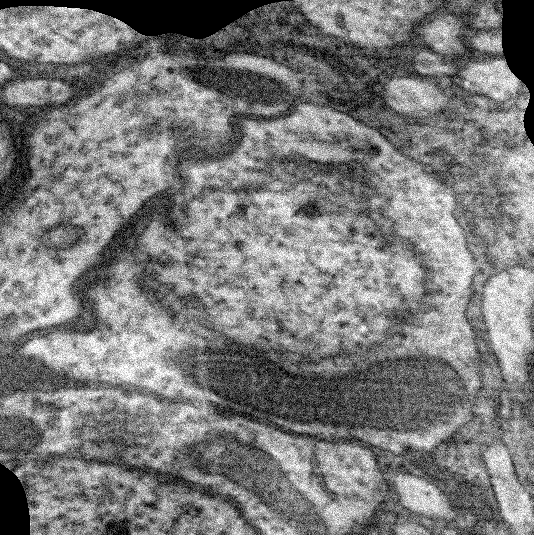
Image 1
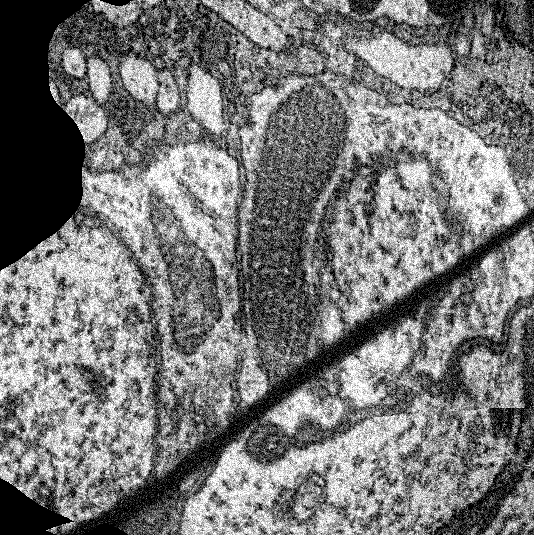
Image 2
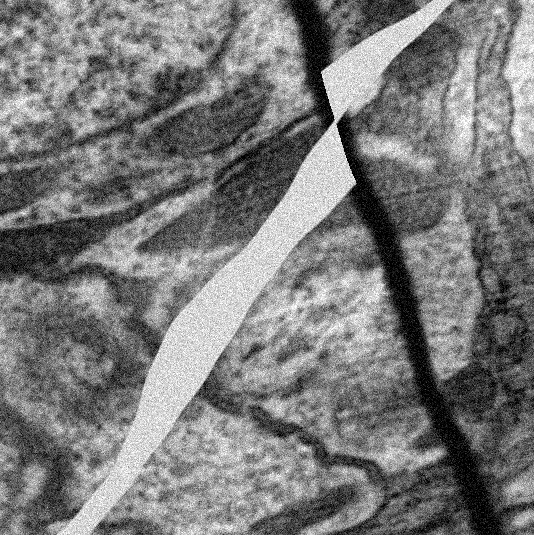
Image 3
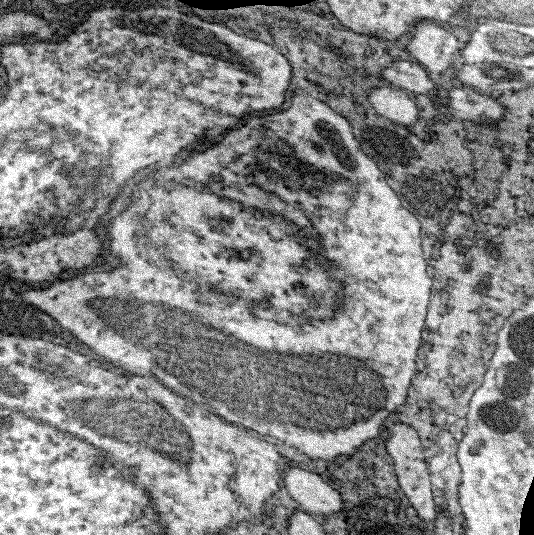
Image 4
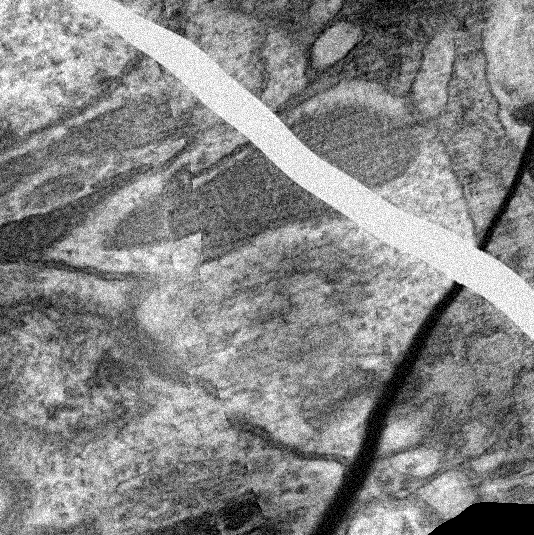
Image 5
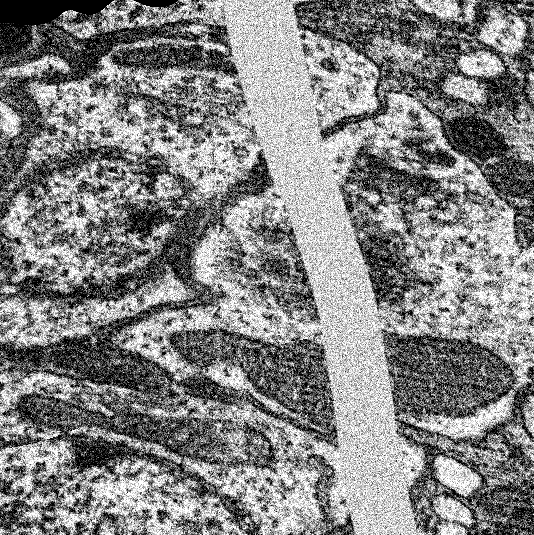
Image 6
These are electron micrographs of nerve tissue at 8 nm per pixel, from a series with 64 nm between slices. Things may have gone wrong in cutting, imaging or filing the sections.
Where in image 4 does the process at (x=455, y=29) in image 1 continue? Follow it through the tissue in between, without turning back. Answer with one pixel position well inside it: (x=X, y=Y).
(x=431, y=46)

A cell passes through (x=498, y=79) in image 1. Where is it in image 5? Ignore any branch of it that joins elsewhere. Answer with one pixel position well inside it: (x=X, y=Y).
(x=477, y=438)

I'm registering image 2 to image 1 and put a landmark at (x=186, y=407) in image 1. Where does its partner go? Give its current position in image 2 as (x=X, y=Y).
(x=233, y=354)

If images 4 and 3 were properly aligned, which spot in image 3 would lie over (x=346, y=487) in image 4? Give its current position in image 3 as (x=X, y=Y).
(x=387, y=102)

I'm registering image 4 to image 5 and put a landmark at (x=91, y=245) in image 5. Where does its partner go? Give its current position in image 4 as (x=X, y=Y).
(x=78, y=303)

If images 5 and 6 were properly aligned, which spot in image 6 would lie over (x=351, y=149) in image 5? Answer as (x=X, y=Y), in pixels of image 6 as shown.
(x=452, y=381)

